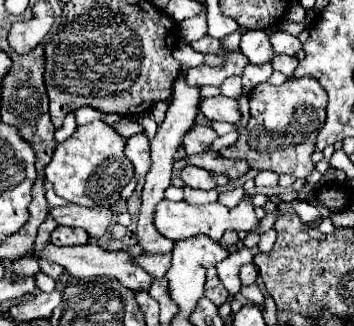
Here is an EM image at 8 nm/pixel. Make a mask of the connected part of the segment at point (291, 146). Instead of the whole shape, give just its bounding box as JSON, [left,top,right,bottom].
[222,78,326,178]

